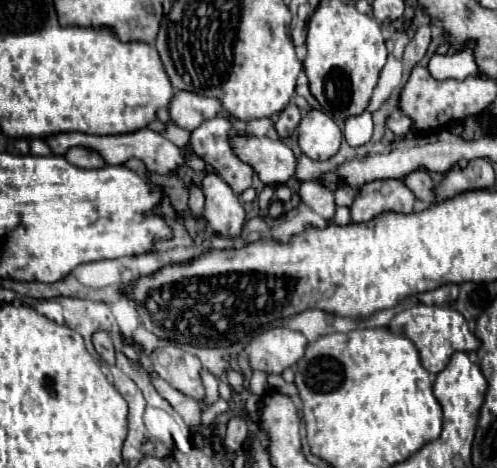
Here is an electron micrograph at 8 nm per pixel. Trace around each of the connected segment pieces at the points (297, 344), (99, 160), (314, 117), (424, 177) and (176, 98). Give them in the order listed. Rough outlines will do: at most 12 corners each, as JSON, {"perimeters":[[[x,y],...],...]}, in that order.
{"perimeters":[[[270,328],[244,348],[250,368],[282,374],[304,356],[306,338]],[[74,146],[64,154],[78,168],[106,166],[96,150]],[[320,110],[298,126],[300,150],[328,160],[340,150],[342,130]],[[426,170],[410,172],[404,184],[418,200],[430,204],[434,182]],[[174,92],[170,118],[184,130],[214,118],[220,102]]]}

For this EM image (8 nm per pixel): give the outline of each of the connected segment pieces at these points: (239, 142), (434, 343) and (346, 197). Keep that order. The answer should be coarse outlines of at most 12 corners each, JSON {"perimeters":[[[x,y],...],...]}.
{"perimeters":[[[240,128],[228,138],[234,154],[264,184],[296,174],[296,158],[282,140]],[[418,302],[400,312],[422,366],[442,372],[480,340],[450,306]],[[340,186],[334,194],[336,206],[350,206],[356,188]]]}

